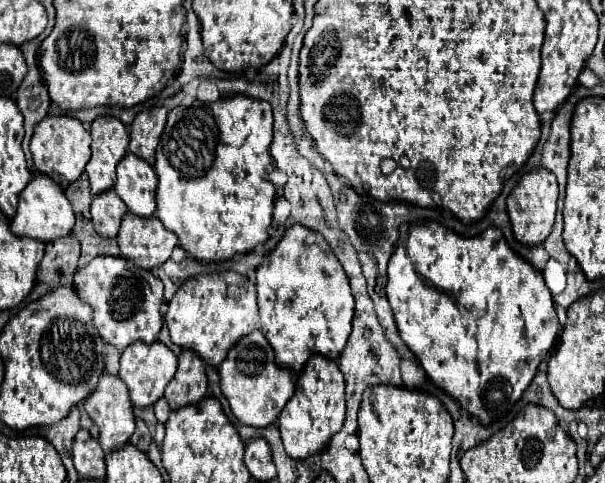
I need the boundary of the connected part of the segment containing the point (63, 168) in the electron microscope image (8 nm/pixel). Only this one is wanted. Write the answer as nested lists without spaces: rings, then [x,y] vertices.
[[[47,116],[43,122],[35,126],[35,134],[31,138],[31,154],[35,168],[47,176],[51,176],[57,184],[69,186],[75,182],[83,170],[85,164],[91,158],[91,134],[89,130],[73,116]]]

